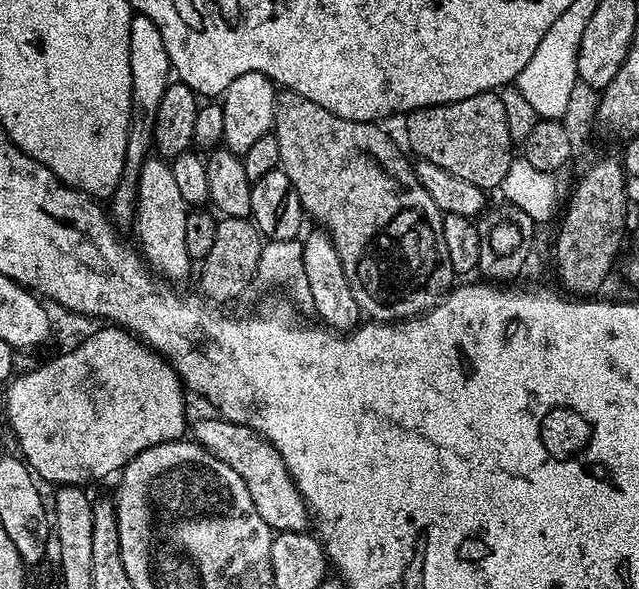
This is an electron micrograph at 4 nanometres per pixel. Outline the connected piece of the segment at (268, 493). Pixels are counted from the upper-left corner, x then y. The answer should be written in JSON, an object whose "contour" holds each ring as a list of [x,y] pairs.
{"contour":[[[220,417],[201,419],[194,427],[192,424],[191,435],[206,451],[219,457],[219,461],[231,465],[231,469],[235,469],[235,473],[239,473],[239,477],[243,477],[243,481],[247,485],[247,493],[251,493],[251,501],[255,501],[255,509],[259,509],[259,517],[263,517],[263,521],[267,521],[269,527],[278,527],[281,531],[305,531],[308,528],[308,523],[310,526],[311,512],[300,489],[297,488],[297,482],[289,476],[289,470],[285,467],[283,457],[263,436],[257,435],[249,427]]]}

